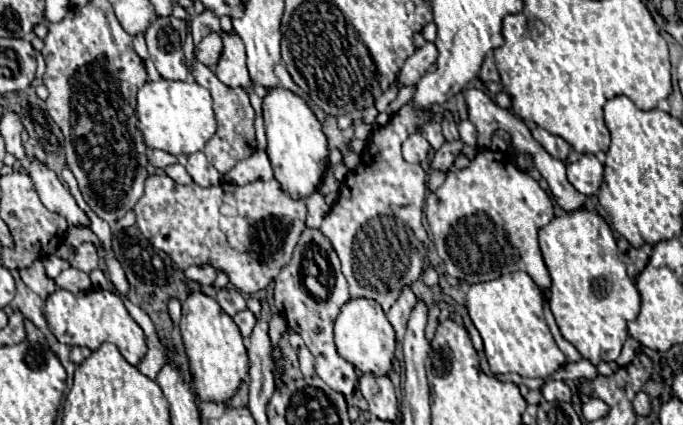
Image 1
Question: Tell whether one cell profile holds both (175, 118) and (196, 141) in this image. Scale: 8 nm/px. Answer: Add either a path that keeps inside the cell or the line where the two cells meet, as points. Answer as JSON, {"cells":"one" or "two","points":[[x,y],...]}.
{"cells":"one","points":[[185,130]]}

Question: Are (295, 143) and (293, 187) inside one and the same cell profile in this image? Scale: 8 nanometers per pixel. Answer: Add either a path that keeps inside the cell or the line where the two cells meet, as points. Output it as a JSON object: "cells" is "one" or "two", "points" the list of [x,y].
{"cells":"one","points":[[290,165]]}

